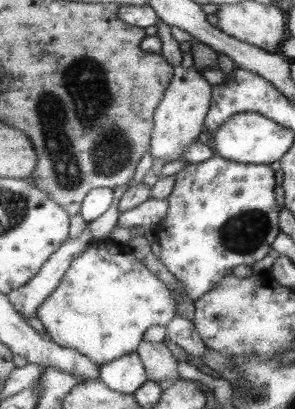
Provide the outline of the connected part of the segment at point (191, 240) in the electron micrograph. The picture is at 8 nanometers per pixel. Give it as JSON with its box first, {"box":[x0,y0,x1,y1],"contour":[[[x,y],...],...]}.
{"box":[154,155,278,300],"contour":[[[213,155],[202,163],[191,163],[175,177],[172,193],[168,196],[168,215],[154,228],[161,247],[159,261],[176,276],[189,300],[200,299],[218,286],[238,265],[254,265],[273,249],[278,231],[278,203],[274,197],[274,172],[266,164],[238,163]]]}

